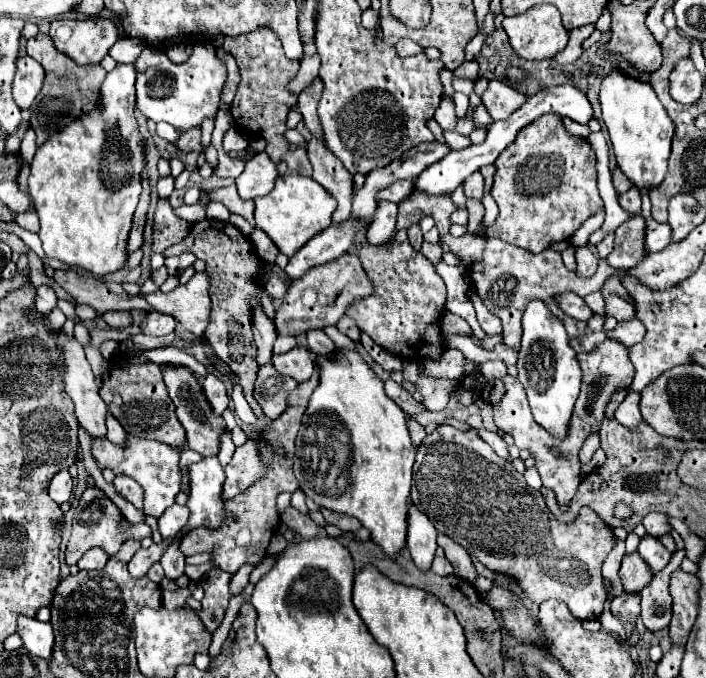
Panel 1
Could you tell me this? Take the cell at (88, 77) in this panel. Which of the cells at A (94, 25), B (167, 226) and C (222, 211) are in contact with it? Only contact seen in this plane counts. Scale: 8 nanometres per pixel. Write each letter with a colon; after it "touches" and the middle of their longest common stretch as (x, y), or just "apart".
A: touches (67, 55)
B: apart
C: apart

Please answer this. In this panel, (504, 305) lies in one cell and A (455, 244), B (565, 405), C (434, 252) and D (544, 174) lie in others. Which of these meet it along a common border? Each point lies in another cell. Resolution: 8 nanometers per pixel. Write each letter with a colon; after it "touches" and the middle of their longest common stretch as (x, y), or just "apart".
A: touches (482, 255)
B: touches (551, 313)
C: apart
D: touches (519, 245)

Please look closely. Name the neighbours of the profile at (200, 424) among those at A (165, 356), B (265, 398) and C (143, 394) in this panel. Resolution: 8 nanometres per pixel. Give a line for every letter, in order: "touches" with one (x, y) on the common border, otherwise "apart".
A: touches (183, 365)
B: apart
C: touches (173, 405)

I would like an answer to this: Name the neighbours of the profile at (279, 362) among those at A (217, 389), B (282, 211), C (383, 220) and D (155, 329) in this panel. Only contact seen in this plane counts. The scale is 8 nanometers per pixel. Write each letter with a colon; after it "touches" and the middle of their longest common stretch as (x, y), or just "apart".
A: apart
B: apart
C: apart
D: apart

